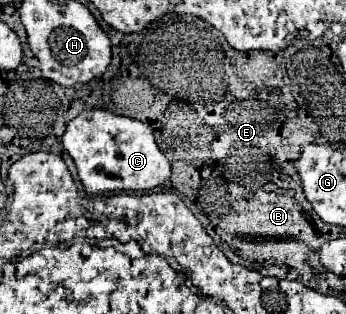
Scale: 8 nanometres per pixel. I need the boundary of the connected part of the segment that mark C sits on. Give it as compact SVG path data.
M103 108L81 112L73 118L63 136L63 148L77 166L79 180L87 194L103 194L113 190L151 190L171 176L171 162L157 148L153 130L133 118L117 116Z

